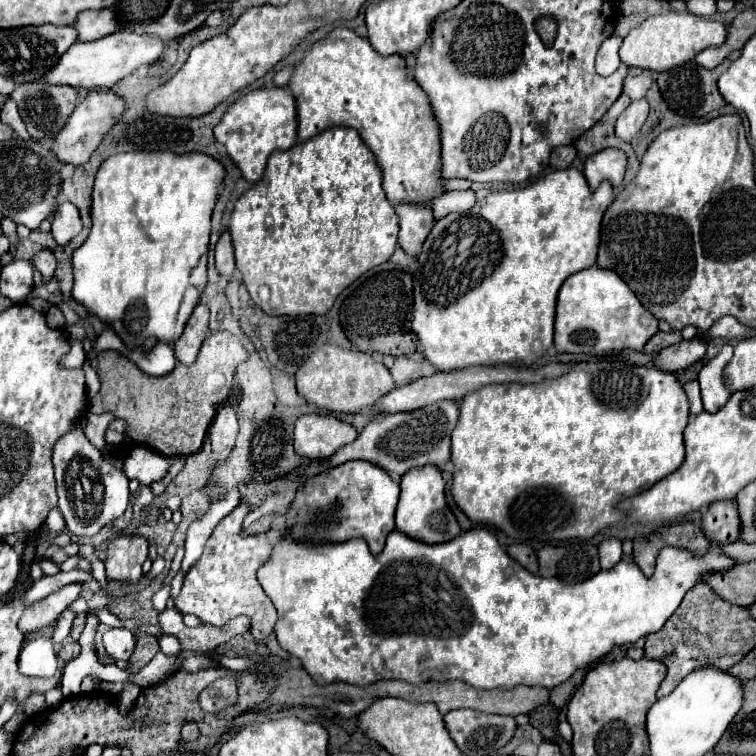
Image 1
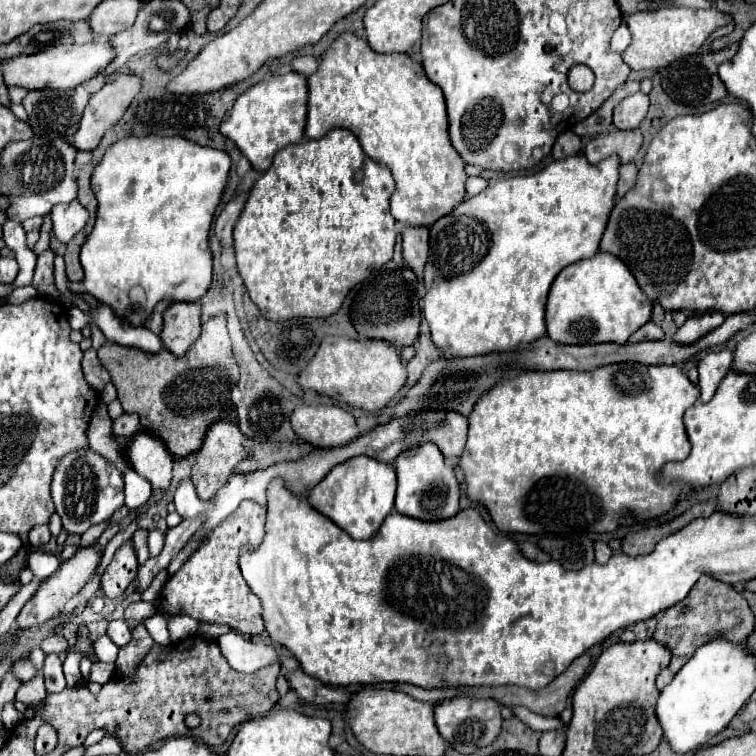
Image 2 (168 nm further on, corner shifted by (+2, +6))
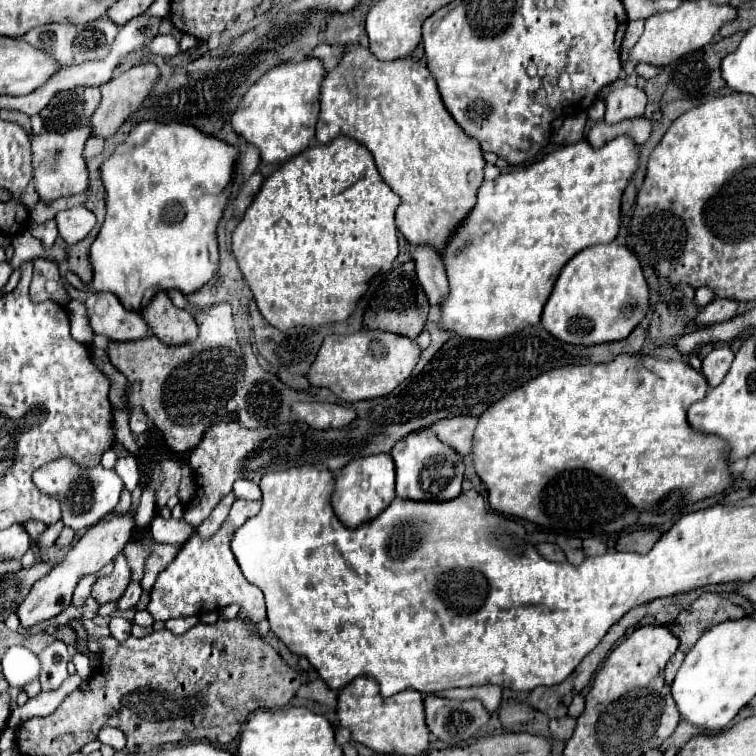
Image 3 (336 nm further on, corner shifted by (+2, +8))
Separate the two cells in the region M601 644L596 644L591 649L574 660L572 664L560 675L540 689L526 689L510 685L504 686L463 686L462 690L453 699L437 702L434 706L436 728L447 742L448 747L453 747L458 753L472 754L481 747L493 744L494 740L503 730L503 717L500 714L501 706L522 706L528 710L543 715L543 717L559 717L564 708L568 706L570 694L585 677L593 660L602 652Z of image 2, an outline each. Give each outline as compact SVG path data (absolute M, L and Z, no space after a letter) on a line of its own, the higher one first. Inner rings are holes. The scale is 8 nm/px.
M596 644L591 649L574 660L572 664L560 675L555 677L553 681L550 681L548 685L540 689L526 689L522 687L515 687L510 685L504 686L463 686L462 690L457 693L455 698L470 698L470 699L488 699L493 700L500 706L514 707L522 706L528 708L528 710L536 713L537 715L543 715L543 717L559 717L560 713L564 711L564 708L568 706L570 701L570 694L575 690L575 687L579 685L580 680L585 677L585 673L589 670L593 660L599 656L602 652L601 644Z
M453 698L437 702L434 706L436 728L447 742L448 747L453 747L458 753L472 754L481 747L493 744L494 740L503 730L503 717L500 714L501 706L493 700Z

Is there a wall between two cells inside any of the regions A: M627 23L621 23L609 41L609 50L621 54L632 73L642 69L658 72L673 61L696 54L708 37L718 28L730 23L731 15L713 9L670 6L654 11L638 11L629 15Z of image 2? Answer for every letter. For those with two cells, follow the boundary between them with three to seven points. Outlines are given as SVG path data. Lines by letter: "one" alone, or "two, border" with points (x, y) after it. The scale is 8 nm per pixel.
A: two, border (624, 24), (629, 31), (630, 41), (621, 54)

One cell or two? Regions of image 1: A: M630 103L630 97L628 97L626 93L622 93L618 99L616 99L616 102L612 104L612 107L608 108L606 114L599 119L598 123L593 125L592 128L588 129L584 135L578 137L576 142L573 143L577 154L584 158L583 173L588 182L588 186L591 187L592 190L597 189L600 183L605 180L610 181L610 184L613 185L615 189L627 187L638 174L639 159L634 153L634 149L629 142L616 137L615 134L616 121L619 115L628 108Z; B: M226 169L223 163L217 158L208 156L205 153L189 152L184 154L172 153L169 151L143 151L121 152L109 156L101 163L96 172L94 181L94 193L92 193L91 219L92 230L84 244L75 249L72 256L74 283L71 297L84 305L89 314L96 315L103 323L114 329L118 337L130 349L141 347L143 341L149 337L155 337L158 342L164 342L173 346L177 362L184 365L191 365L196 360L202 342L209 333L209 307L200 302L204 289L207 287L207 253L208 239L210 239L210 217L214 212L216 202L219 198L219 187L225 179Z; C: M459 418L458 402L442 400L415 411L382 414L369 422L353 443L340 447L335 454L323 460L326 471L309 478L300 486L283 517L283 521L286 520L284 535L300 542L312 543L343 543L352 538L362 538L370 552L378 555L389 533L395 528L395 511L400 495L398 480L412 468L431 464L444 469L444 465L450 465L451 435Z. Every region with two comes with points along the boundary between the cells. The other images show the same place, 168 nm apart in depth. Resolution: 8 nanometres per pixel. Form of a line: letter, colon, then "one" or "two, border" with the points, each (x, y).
A: two, border (583, 157), (595, 152), (599, 148), (618, 147), (626, 156), (626, 167), (621, 186)
B: two, border (199, 301), (187, 318), (183, 331), (173, 345)
C: two, border (326, 470), (348, 460), (362, 459), (381, 466), (397, 480)

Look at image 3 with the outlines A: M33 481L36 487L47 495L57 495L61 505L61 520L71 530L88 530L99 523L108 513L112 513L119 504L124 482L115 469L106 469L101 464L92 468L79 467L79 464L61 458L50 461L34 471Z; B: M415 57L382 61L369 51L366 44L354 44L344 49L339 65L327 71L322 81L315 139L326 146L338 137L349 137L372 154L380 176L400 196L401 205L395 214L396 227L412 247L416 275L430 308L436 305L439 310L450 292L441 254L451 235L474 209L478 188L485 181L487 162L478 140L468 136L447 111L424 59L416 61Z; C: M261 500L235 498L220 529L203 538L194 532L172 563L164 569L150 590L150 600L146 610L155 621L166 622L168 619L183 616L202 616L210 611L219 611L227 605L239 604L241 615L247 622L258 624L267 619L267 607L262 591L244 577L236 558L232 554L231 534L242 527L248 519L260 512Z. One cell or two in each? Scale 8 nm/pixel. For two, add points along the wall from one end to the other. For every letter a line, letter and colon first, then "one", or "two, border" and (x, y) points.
A: one
B: two, border (412, 247), (414, 245), (426, 245), (440, 254)
C: one

